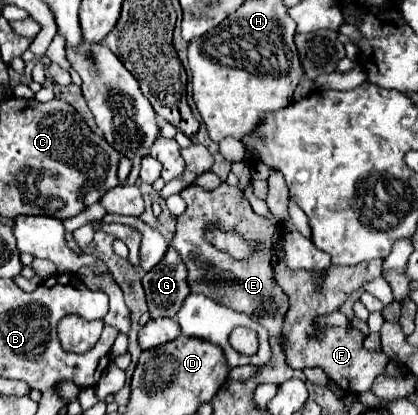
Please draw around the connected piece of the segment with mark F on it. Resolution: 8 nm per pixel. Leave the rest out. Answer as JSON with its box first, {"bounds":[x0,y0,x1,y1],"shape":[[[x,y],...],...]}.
{"bounds":[276,258,390,394],"shape":[[[382,258],[376,262],[360,262],[356,266],[330,266],[324,270],[324,282],[316,286],[312,282],[312,272],[306,270],[290,270],[280,260],[276,266],[276,282],[288,294],[290,308],[284,318],[282,328],[282,352],[286,354],[286,364],[290,368],[322,368],[328,378],[348,394],[362,394],[372,388],[372,382],[378,374],[384,372],[390,358],[380,352],[370,352],[364,348],[364,334],[356,328],[324,328],[320,332],[314,330],[314,318],[320,314],[330,314],[340,308],[340,304],[364,282],[370,282],[382,274]]]}

